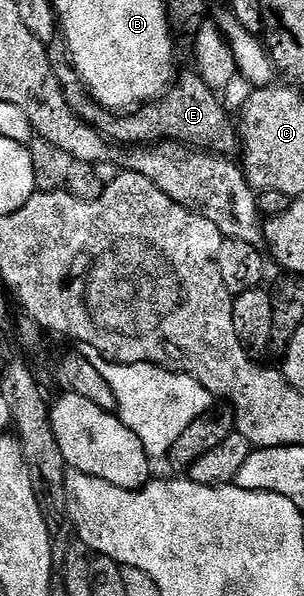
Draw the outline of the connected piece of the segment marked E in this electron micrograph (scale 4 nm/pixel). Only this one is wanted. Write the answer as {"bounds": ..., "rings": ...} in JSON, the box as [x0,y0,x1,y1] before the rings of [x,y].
{"bounds":[53,58,238,154],"rings":[[[63,58],[53,59],[54,74],[58,78],[58,82],[63,86],[66,94],[66,102],[70,106],[70,110],[74,110],[74,114],[82,122],[89,124],[94,130],[98,130],[98,134],[102,134],[106,139],[111,140],[117,146],[147,146],[149,144],[159,144],[161,142],[179,142],[187,144],[194,148],[199,148],[206,152],[214,152],[217,154],[232,154],[238,148],[238,124],[235,119],[228,117],[228,112],[224,109],[224,104],[219,100],[217,89],[212,88],[200,76],[199,72],[189,70],[189,72],[181,71],[178,79],[175,81],[174,87],[163,98],[149,102],[139,110],[133,111],[131,114],[117,114],[115,111],[102,107],[95,98],[93,98],[84,84],[80,81],[80,75],[72,66],[71,59]]]}

